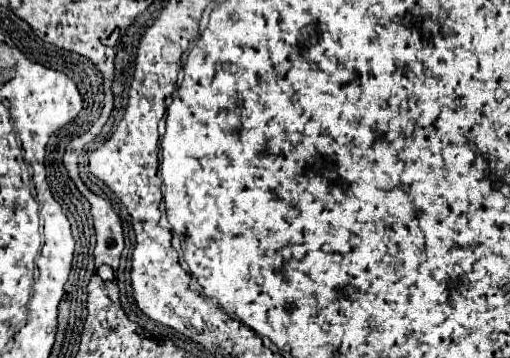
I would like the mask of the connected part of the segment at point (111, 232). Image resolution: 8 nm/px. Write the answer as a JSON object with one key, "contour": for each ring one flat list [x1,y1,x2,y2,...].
{"contour":[[66,149,64,153,64,165,80,189,80,193,90,201,92,205,92,217,94,217,94,229,96,229,96,246,94,249,94,264,98,268,102,264,109,264,114,257,117,263,125,247,124,229,122,229,122,219,114,211,112,203,96,193,92,193,80,179,78,175,78,159,73,154,74,149]]}

